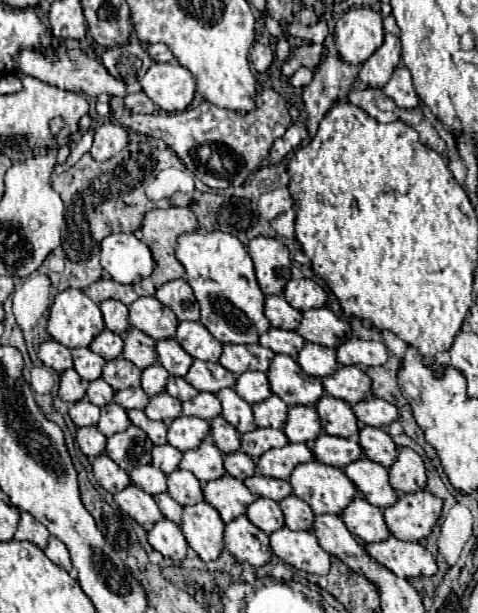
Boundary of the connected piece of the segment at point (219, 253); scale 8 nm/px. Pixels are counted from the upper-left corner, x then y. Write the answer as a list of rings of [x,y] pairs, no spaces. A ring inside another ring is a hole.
[[[196,229],[192,233],[178,235],[176,259],[182,263],[184,279],[192,287],[194,297],[198,299],[200,323],[212,333],[212,337],[218,339],[220,343],[258,343],[258,337],[270,327],[270,323],[264,317],[264,293],[258,287],[254,265],[246,247],[234,235],[224,233],[220,229],[212,231]]]

